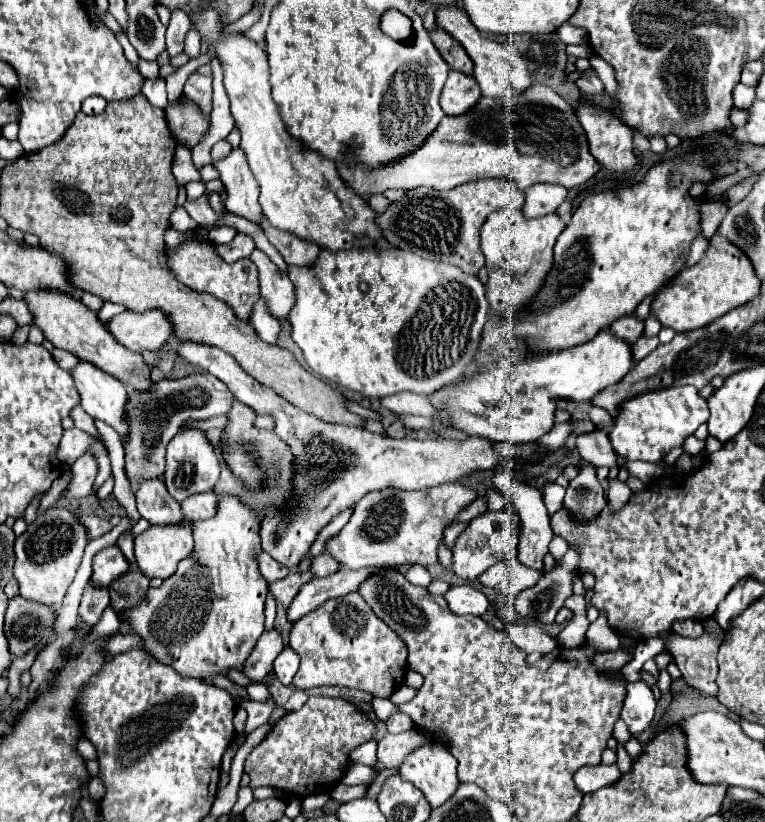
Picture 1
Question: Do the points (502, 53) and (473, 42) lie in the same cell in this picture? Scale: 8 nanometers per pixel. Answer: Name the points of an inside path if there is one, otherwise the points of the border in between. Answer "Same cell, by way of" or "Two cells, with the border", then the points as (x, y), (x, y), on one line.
Same cell, by way of (486, 50)

